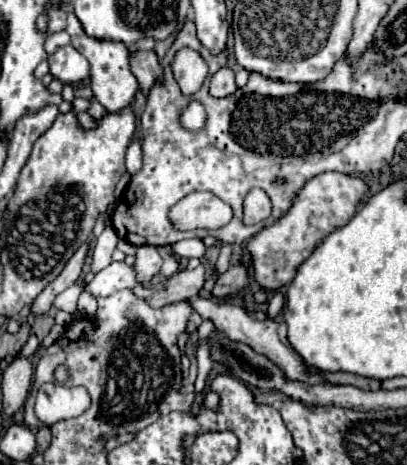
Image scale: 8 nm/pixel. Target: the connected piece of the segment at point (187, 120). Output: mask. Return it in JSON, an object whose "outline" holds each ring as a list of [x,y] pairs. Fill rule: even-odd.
{"outline":[[[192,99],[180,113],[178,117],[180,125],[188,131],[202,131],[204,123],[206,123],[206,111],[204,111],[204,103],[200,103],[198,99]]]}

